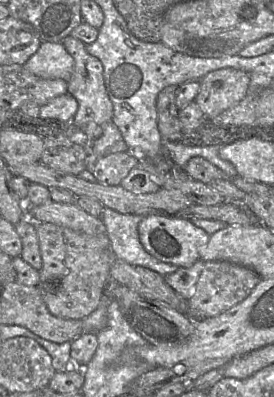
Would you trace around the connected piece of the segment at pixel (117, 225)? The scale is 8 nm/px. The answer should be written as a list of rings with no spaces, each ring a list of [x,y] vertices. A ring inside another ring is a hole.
[[[103,208],[100,218],[106,226],[106,235],[114,254],[120,260],[147,268],[162,276],[176,271],[177,266],[157,260],[142,246],[138,235],[138,225],[142,217]]]

